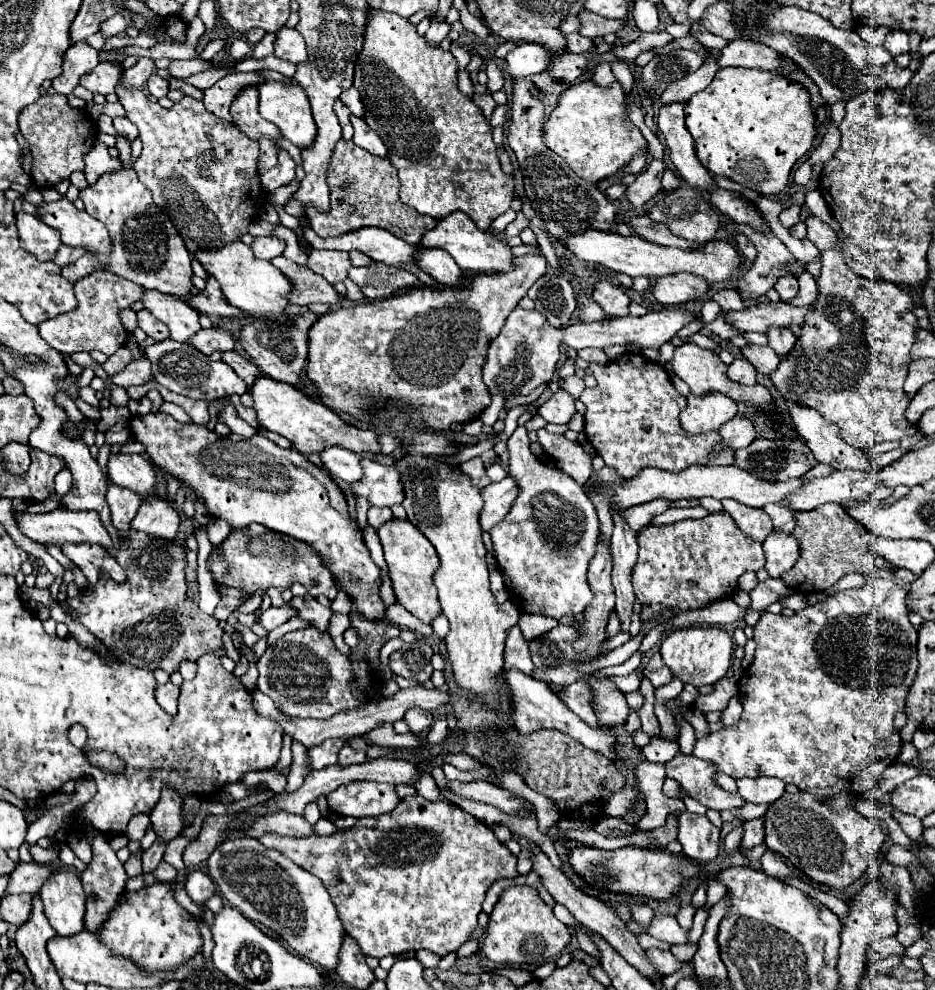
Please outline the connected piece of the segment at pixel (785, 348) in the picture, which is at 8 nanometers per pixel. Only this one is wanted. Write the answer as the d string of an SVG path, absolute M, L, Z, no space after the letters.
M771 327L771 331L767 331L765 335L769 339L771 349L775 349L775 353L781 357L787 355L795 345L795 335L789 327Z

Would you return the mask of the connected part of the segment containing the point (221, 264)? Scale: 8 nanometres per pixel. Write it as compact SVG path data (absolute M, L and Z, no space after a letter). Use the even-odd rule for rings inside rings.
M235 241L217 251L197 251L197 253L193 253L193 257L203 265L203 269L209 275L213 275L219 281L223 295L227 297L227 301L231 305L235 305L241 311L247 311L251 315L259 315L259 317L267 317L267 319L285 317L283 311L289 305L285 295L291 291L291 283L269 261L255 259L251 247L247 247L245 243Z

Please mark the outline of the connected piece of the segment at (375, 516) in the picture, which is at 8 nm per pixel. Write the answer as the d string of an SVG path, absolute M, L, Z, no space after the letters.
M371 507L369 509L369 523L377 529L377 527L381 527L385 521L389 521L389 519L393 519L393 515L391 515L391 509L389 507Z

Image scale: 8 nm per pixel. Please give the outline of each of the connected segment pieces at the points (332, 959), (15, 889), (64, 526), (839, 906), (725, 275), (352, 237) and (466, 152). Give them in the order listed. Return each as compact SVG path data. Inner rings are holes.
M251 837L225 841L207 859L207 865L211 879L219 885L229 905L237 907L253 923L261 923L283 937L295 955L335 971L345 931L327 889L315 875L309 875L283 853L263 847L263 843Z
M21 863L15 867L15 871L9 875L7 891L9 895L17 893L37 893L47 877L51 877L51 867L39 865L39 863Z
M55 509L51 513L45 515L31 515L29 511L21 511L15 513L15 521L19 531L43 545L57 545L61 547L63 543L97 543L103 547L111 547L111 537L105 531L99 515L95 515L95 511L65 511L65 509Z
M785 878L781 880L786 884L805 892L810 897L817 899L821 904L833 911L841 920L849 914L848 905L841 899L833 896L833 894L819 891L799 878Z
M587 229L585 233L579 233L579 235L565 235L561 241L577 259L587 261L587 263L595 263L595 265L603 265L611 271L621 271L621 273L631 275L631 277L645 275L649 279L657 279L657 277L675 275L675 273L685 271L685 273L695 273L709 283L719 283L719 281L729 279L741 267L739 253L725 241L707 243L703 247L703 251L683 251L683 249L661 247L661 245L649 243L637 235L623 237L619 233L595 231L595 229Z
M361 227L333 239L321 239L311 229L307 229L305 237L311 241L315 249L337 249L337 251L357 249L367 257L371 257L373 261L381 261L385 265L393 265L393 267L401 267L405 263L415 265L411 255L415 253L417 245L409 245L385 229Z
M373 9L367 17L365 43L355 63L353 85L361 91L367 125L379 133L379 137L391 149L391 163L399 171L399 195L405 205L435 219L445 217L445 213L463 211L477 223L481 231L487 231L489 225L509 209L515 193L513 177L501 171L489 121L483 117L473 99L463 95L457 87L457 59L451 55L451 51L431 47L427 39L417 33L415 25L405 17ZM477 173L487 179L477 189L467 193L467 181Z

